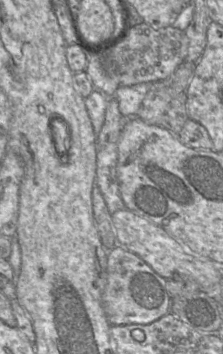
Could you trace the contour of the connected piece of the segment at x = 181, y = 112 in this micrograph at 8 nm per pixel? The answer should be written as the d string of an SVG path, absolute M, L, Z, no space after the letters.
M184 62L167 79L152 82L136 117L158 125L179 137L189 119L187 88L194 74L195 63Z

